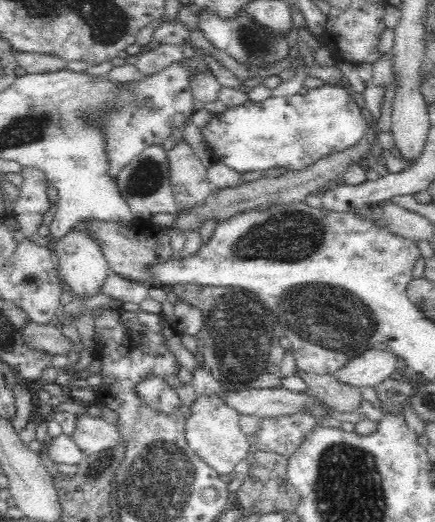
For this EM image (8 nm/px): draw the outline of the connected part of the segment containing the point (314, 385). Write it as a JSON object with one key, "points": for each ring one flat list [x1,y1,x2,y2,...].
{"points":[[297,369,294,375,302,379,308,387,308,392,316,399,320,399,322,403,341,413,358,409,363,400,358,387,340,381,335,375,314,373,304,369]]}

